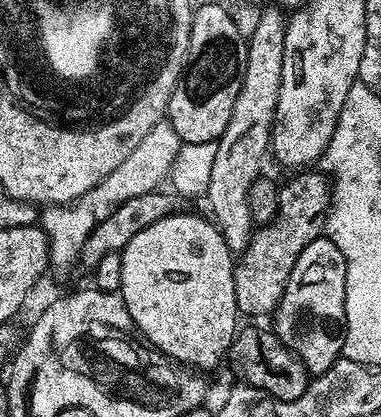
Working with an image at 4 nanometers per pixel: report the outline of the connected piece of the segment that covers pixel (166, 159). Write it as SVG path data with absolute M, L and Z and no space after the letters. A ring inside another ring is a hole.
M167 119L159 120L135 147L132 156L110 174L107 184L97 185L72 204L48 206L40 214L39 224L49 237L49 260L52 268L69 269L73 264L76 266L91 231L116 205L121 205L132 197L158 192L170 180L172 165L182 146L183 142L175 127L171 127Z

